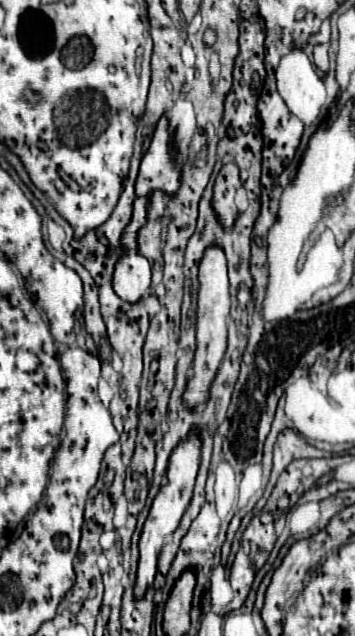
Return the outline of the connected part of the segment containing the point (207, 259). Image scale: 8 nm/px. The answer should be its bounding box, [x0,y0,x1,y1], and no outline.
[184,246,230,410]

